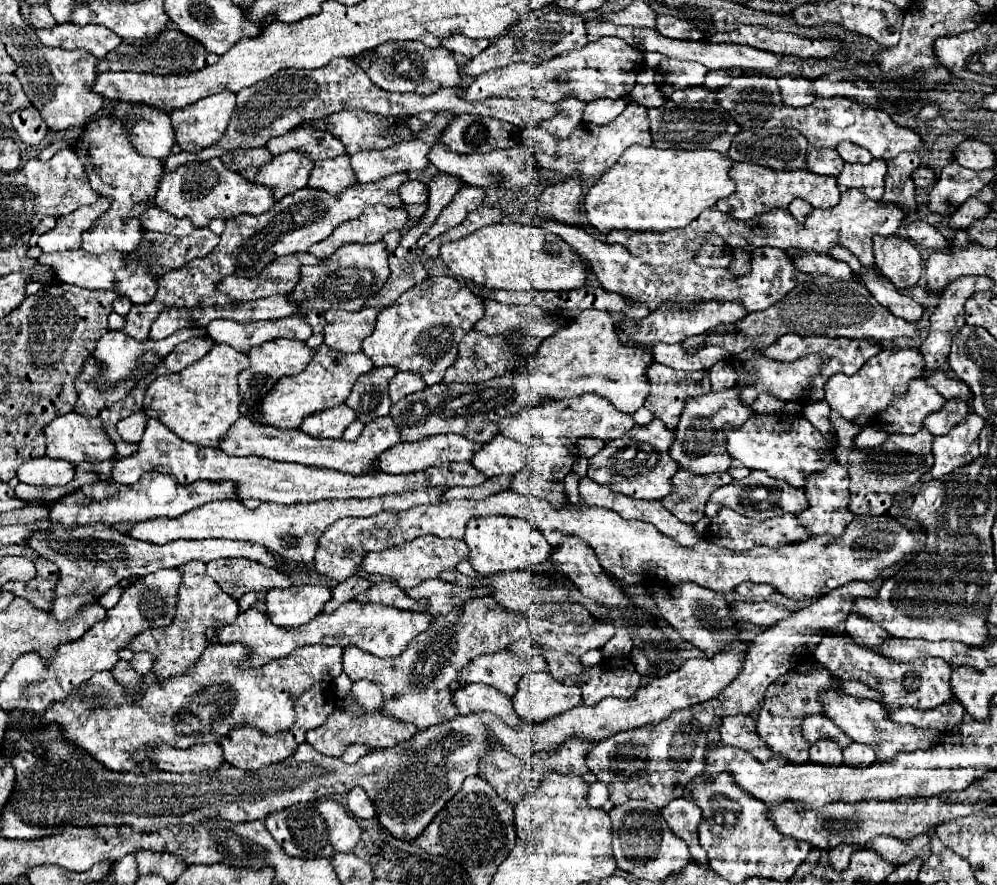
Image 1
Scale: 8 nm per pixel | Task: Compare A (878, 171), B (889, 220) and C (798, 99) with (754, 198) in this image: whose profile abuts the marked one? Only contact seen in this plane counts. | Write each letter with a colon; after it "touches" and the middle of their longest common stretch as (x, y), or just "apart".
A: touches (837, 185)
B: touches (831, 207)
C: apart

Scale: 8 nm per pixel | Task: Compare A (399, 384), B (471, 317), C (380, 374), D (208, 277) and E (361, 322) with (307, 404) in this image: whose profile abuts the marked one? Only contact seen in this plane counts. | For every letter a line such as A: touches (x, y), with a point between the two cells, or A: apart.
A: apart
B: touches (368, 357)
C: touches (354, 384)
D: apart
E: touches (340, 351)

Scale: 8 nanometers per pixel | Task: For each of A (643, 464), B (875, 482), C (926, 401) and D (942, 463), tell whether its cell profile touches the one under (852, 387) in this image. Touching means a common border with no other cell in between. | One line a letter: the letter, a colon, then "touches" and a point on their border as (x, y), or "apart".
A: apart
B: touches (843, 417)
C: touches (899, 398)
D: apart

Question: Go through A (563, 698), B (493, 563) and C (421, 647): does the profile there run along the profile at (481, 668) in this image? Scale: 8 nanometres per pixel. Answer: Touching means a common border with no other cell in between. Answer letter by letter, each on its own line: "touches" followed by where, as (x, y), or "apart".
A: touches (525, 675)
B: apart
C: touches (471, 661)

